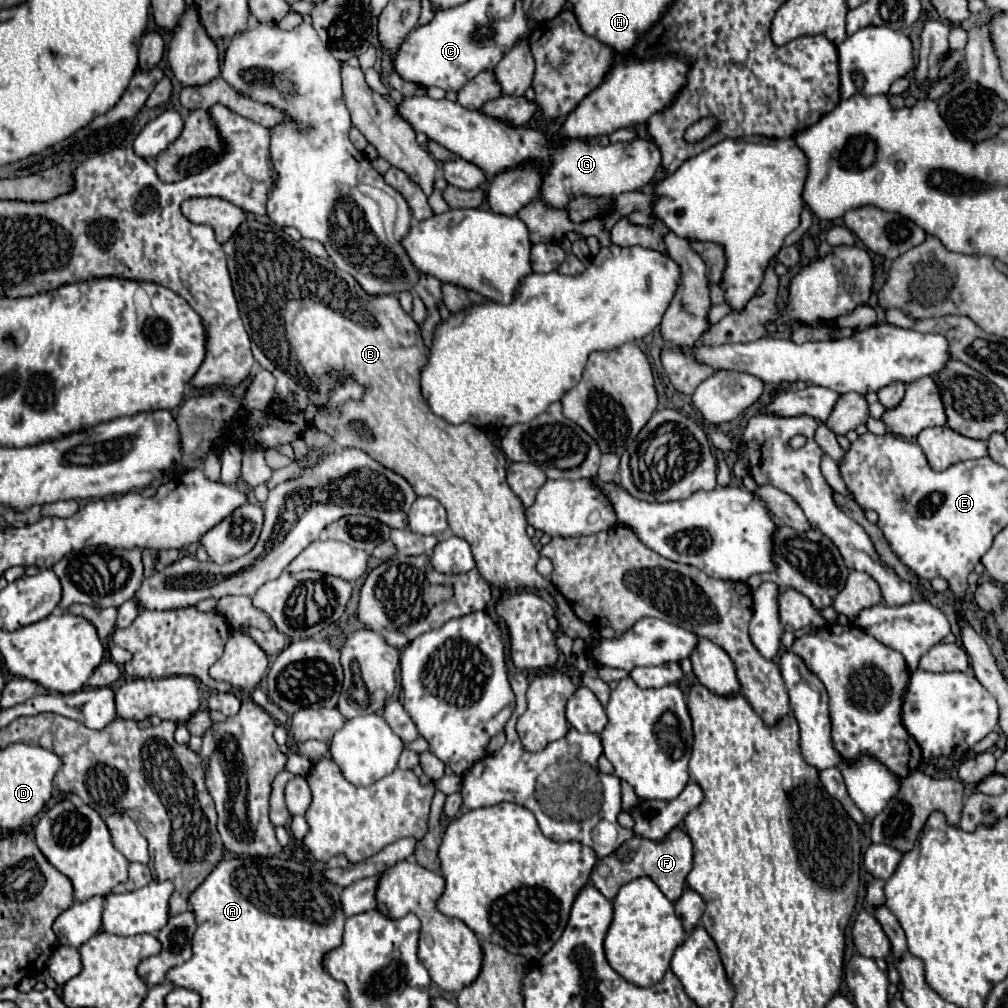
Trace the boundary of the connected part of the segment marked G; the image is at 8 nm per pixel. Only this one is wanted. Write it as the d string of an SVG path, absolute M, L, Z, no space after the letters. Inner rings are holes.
M648 139L612 145L576 141L576 145L564 145L560 153L544 153L544 157L552 157L552 173L548 173L548 181L544 181L542 197L544 203L554 209L564 209L564 201L568 201L572 193L588 193L592 197L616 197L626 191L636 191L652 181L662 161L660 149L654 141Z

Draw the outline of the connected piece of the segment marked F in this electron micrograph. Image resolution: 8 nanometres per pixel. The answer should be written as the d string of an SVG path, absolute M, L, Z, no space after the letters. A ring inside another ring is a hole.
M672 829L670 835L666 839L662 839L662 841L658 841L658 843L656 841L648 841L644 837L632 837L630 841L622 843L612 855L600 859L598 865L604 865L608 871L606 871L606 875L600 875L600 871L594 869L590 881L592 881L592 885L596 889L602 891L604 897L614 899L616 893L618 893L618 889L624 883L630 883L632 879L638 879L638 877L646 875L674 903L674 901L680 899L680 895L684 891L686 875L692 869L692 841L690 841L690 837L682 829Z

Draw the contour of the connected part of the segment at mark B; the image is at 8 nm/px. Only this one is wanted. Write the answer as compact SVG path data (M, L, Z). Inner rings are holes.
M248 217L224 243L232 287L244 327L252 341L254 359L278 381L274 401L292 413L302 413L308 405L322 407L328 403L328 395L336 385L332 373L338 377L352 377L364 387L362 399L346 401L338 411L316 413L312 425L330 435L340 447L362 449L386 469L402 475L412 485L416 495L438 499L448 511L448 525L452 533L468 541L472 547L476 567L484 581L500 587L502 591L516 591L520 587L546 591L560 609L562 631L572 639L590 637L592 627L580 621L554 585L536 571L536 561L540 555L526 535L526 509L506 483L506 457L502 449L474 425L452 425L442 417L436 417L422 399L420 369L426 361L426 347L414 319L404 313L396 295L370 295L350 273L340 271L332 261L318 259L300 249L300 243L292 241L280 227L256 221L254 217ZM288 395L294 395L294 405L286 403Z

